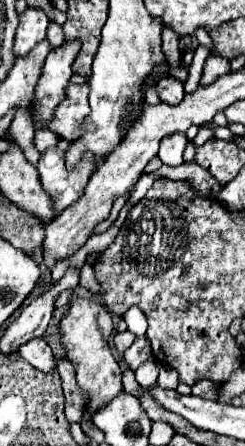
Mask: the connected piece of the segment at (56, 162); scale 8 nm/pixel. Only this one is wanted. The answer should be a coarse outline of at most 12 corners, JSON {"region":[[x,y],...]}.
{"region":[[47,148],[39,168],[43,190],[61,214],[83,194],[91,164],[67,172],[65,152]]}

